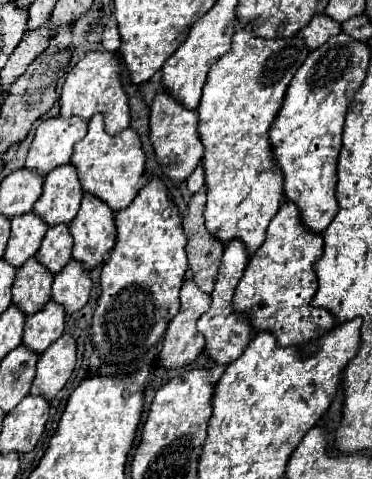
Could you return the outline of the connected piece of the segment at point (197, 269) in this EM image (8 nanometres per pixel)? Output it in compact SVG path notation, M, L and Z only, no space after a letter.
M202 188L198 194L190 198L188 214L182 220L182 228L188 238L186 254L190 260L192 280L200 286L202 292L212 294L224 246L218 240L214 240L214 236L204 226L202 216L204 204L206 204L206 188Z

